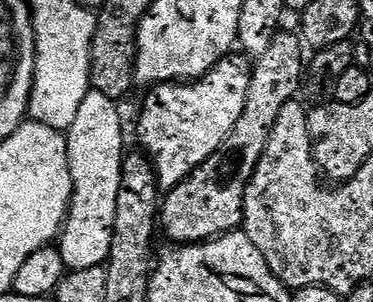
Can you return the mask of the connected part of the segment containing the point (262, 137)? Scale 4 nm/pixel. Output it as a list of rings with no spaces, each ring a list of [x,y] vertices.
[[[280,30],[268,46],[267,53],[260,54],[253,61],[244,114],[240,114],[240,122],[232,126],[232,134],[224,138],[220,150],[216,150],[212,158],[196,166],[180,186],[165,193],[160,204],[160,228],[166,231],[168,239],[175,240],[175,245],[200,244],[235,231],[241,225],[246,183],[264,154],[264,146],[268,146],[280,109],[284,102],[299,95],[302,76],[304,80],[304,42],[295,31],[286,31]]]

